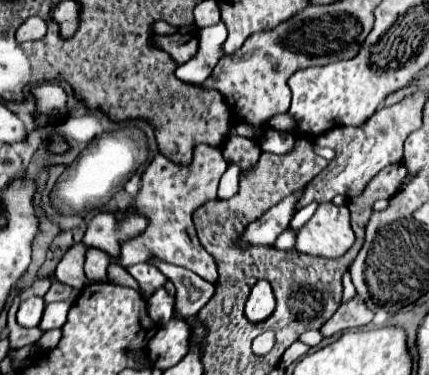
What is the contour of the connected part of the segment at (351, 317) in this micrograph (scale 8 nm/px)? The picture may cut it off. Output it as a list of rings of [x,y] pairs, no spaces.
[[[354,296],[348,304],[342,304],[336,310],[336,314],[320,328],[320,332],[322,332],[324,338],[330,338],[330,336],[334,336],[338,332],[370,324],[372,316],[374,316],[374,312],[370,312],[366,308],[366,304],[362,304],[362,300],[358,300],[358,296]]]

